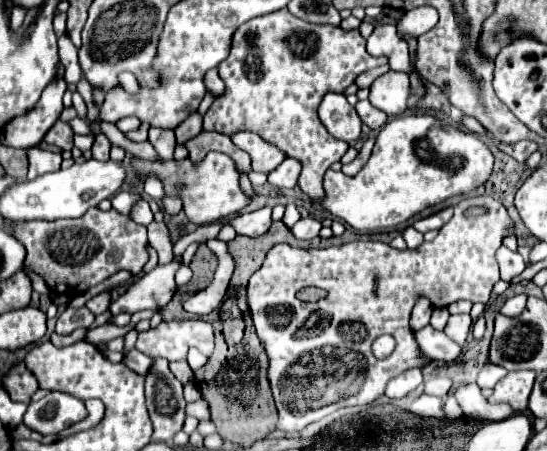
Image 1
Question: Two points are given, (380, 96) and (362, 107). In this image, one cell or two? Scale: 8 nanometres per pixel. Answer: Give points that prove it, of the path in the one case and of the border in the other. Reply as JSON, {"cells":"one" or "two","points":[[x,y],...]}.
{"cells":"two","points":[[368,100],[371,102],[371,105],[374,105],[377,109],[384,111],[388,115],[389,119]]}

